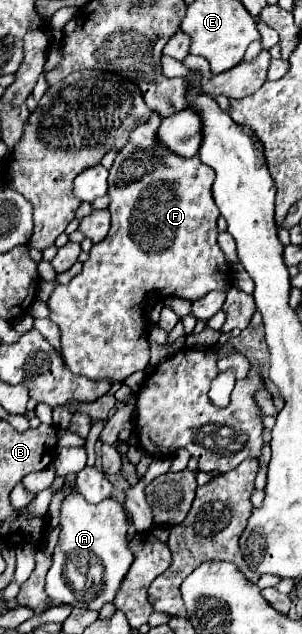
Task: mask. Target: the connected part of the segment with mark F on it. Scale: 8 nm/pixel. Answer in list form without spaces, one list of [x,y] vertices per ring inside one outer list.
[[[155,112],[149,122],[137,126],[127,146],[117,154],[109,170],[109,212],[111,230],[107,238],[93,244],[89,260],[83,264],[81,274],[77,274],[69,286],[57,286],[53,296],[47,300],[51,314],[49,318],[61,330],[61,354],[67,368],[73,374],[87,376],[91,380],[109,378],[111,382],[121,382],[133,372],[145,370],[149,364],[148,328],[145,310],[149,300],[165,300],[165,296],[179,296],[185,300],[197,300],[211,290],[227,292],[233,286],[231,264],[227,262],[223,250],[217,246],[217,216],[219,210],[211,196],[213,170],[197,156],[181,158],[169,152],[155,140],[159,128],[159,114]]]

